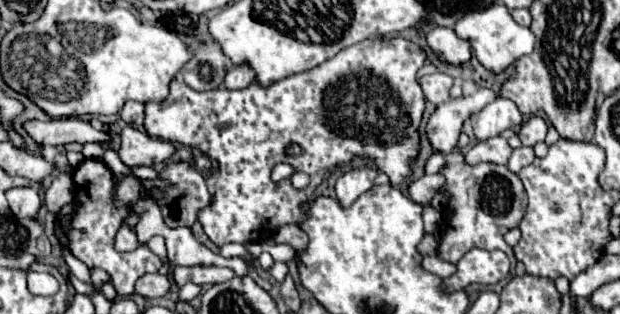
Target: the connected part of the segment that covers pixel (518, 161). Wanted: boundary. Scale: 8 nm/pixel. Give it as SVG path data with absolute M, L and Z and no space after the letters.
M520 146L520 148L516 148L516 150L512 152L510 162L508 162L508 168L510 168L512 172L520 172L524 166L532 164L534 158L536 158L536 156L534 156L534 148L532 148L532 146Z

